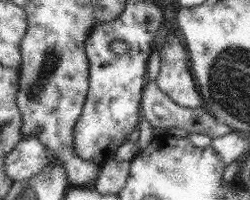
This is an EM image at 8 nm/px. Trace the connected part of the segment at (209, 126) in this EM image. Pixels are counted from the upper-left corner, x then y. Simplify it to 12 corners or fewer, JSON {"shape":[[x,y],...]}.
{"shape":[[143,87],[140,111],[153,128],[210,147],[232,131],[205,108],[184,108],[159,88]]}

